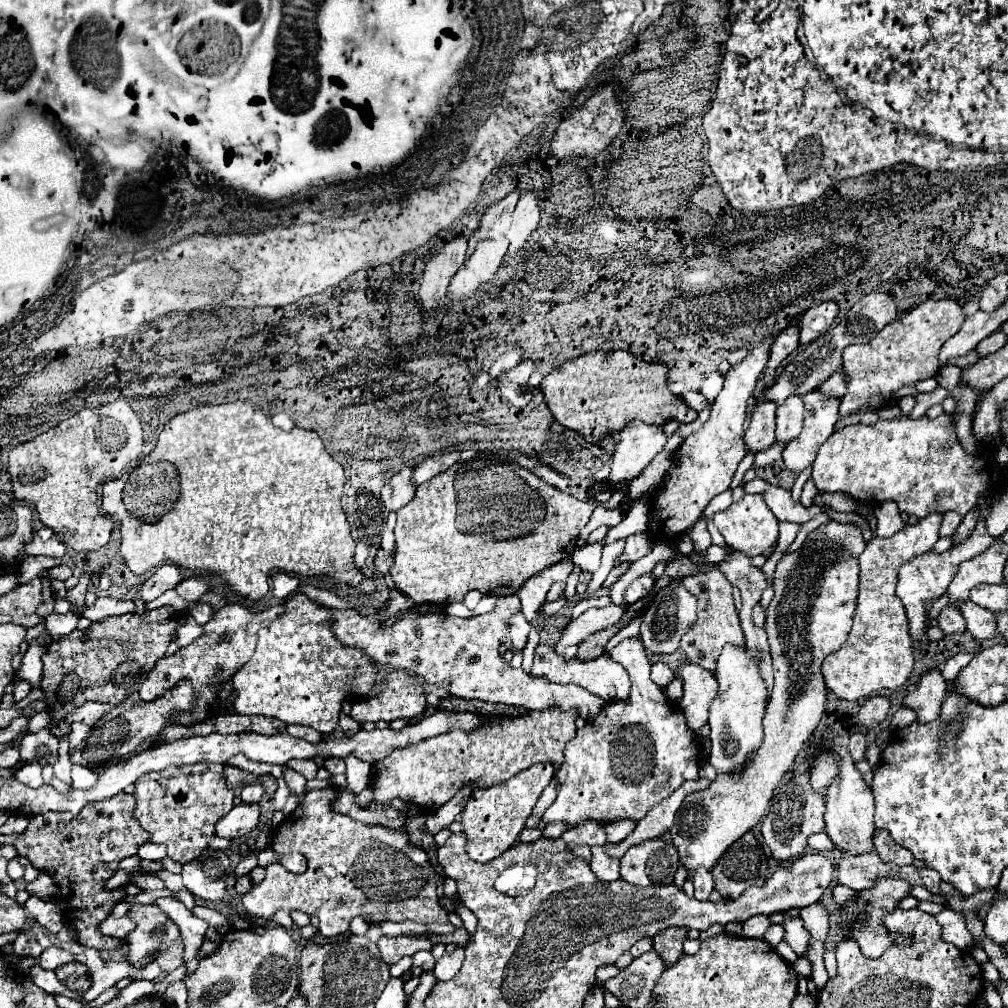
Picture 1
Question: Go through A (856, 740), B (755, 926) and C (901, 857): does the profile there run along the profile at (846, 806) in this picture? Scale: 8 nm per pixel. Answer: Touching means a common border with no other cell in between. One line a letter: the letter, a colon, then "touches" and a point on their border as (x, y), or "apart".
A: touches (850, 754)
B: apart
C: touches (873, 841)

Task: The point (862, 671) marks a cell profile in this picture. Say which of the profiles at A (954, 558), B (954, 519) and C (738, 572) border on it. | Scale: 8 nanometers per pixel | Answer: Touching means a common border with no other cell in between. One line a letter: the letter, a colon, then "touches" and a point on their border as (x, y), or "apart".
A: touches (899, 597)
B: touches (940, 525)
C: apart

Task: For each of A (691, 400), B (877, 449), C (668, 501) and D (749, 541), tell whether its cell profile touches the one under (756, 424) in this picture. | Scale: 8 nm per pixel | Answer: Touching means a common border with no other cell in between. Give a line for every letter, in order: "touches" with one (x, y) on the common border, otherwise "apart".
A: apart
B: apart
C: touches (744, 432)
D: apart

